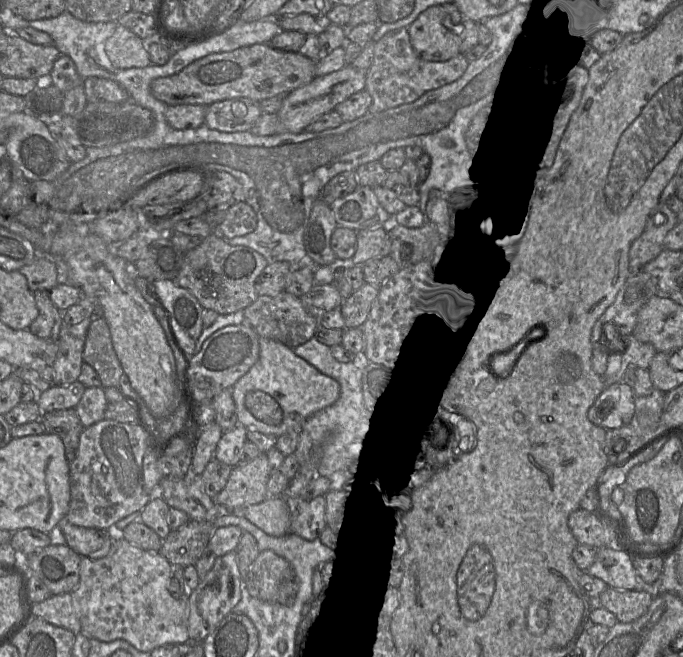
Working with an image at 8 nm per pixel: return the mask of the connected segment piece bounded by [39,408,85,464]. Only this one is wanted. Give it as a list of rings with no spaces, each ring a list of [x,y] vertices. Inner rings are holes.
[[[74,408],[43,413],[40,420],[45,434],[57,435],[63,441],[69,464],[75,459],[79,439],[85,429]]]

